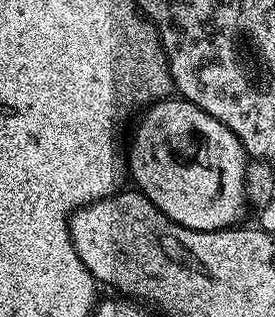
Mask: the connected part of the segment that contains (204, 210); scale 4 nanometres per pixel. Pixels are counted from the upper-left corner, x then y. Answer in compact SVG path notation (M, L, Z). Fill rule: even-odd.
M165 99L157 101L143 110L140 122L132 133L132 146L126 149L126 169L137 190L143 193L158 211L162 211L170 220L178 222L182 227L190 227L194 231L214 231L230 229L241 224L240 216L246 210L244 199L244 180L246 167L250 160L244 152L242 143L214 115L206 115L194 103L183 99Z

